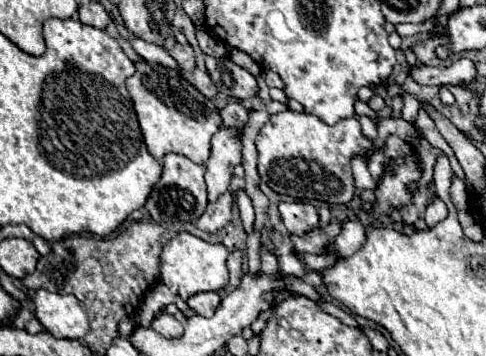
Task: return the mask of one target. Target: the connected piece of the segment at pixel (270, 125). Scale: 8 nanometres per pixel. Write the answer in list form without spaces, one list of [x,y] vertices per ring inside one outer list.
[[[290,109],[270,117],[256,137],[256,147],[258,173],[270,189],[300,201],[324,201],[330,205],[352,201],[356,187],[350,159],[372,153],[372,141],[362,135],[358,119],[350,117],[340,119],[336,125],[326,125],[316,115]]]

